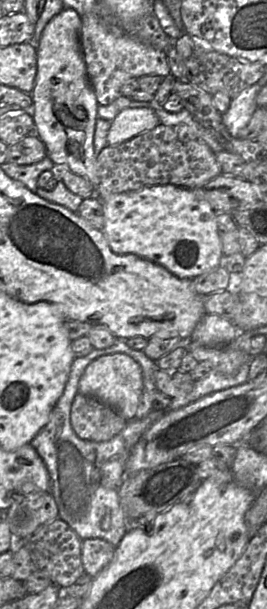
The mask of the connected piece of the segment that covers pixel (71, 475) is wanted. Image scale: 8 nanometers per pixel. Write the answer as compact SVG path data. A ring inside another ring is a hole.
M118 339L115 344L113 344L112 346L110 346L108 348L105 348L105 349L95 349L94 348L88 355L86 355L84 357L76 357L75 360L72 363L71 371L70 371L70 374L69 374L69 379L68 379L68 381L67 381L67 383L65 385L64 391L63 391L61 397L59 398L59 400L57 401L55 407L51 411L51 415L50 415L50 419L49 419L48 423L34 437L34 439L30 443L31 446L37 451L37 453L39 454L41 459L43 460L43 462L44 462L44 464L45 464L45 466L47 468L47 471L49 473L49 477L50 477L50 492L51 492L52 496L54 497L54 499L55 499L55 501L57 503L58 510L59 510L59 518L62 519L63 521L65 521L72 528L72 530L78 535L78 537L81 540L88 539L88 538L100 538L100 539L103 539L103 540L109 542L110 544L112 544L115 547L118 546L118 544L120 543L122 538L127 533L125 525L124 525L124 517L123 517L123 513L122 513L122 510L121 510L121 507L120 507L120 502L119 502L119 497L118 497L117 491L119 490L120 486L122 485L123 480L125 479L125 465L126 465L126 462L127 462L127 460L128 460L128 458L129 458L129 456L131 454L131 451L132 451L133 447L138 442L138 440L143 435L143 433L154 422L156 422L157 420L161 419L168 411L174 411L174 410L180 409L180 408L182 408L182 407L184 407L184 406L186 406L186 405L188 405L188 404L190 404L190 403L192 403L194 401L197 401L197 400L199 400L199 399L201 399L201 398L203 398L205 396L208 396L210 394L213 394L213 393L216 393L216 392L219 392L219 391L222 391L222 390L225 390L225 389L228 389L228 388L232 388L234 386L238 386L238 385L246 383L248 381L248 375L249 375L249 369L250 369L250 363L245 363L239 368L239 370L236 373L236 375L224 375L224 374L221 374L218 371L210 370L210 372L208 373L208 375L205 378L203 378L201 380L198 380L198 381L195 381L194 387L193 387L192 391L189 394L187 394L186 396L183 396L181 398L173 398L173 399L171 399L171 403L170 403L169 407L166 410L154 410L154 409L152 409L150 411L150 413L146 417L144 417L142 419L133 419L133 420L127 422L127 424L124 427L124 429L119 434L117 434L116 436L114 436L112 439L110 439L108 441L93 442L93 441L89 441L89 440L83 440L83 439L79 438L76 435L76 433L74 432L74 430L73 430L73 428L71 426L71 422L70 422L71 406L72 406L72 402L73 402L75 396L77 395L77 393L79 393L78 392L78 385L79 385L80 378L81 378L82 374L84 373L86 367L93 360L95 360L96 358L98 358L100 356L109 355L109 354L116 354L116 353L123 353L123 354L126 354L126 355L130 356L131 358L133 358L140 365L139 359L131 356L131 348L129 348L127 346L127 344L125 343L125 341L121 340L121 339Z

